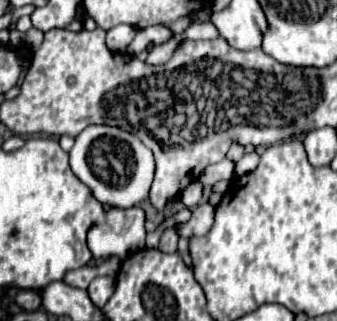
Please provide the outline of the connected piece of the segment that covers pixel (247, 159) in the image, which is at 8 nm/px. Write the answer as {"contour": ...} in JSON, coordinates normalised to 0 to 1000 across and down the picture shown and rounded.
{"contour":[[[760,470],[748,477],[730,477],[706,508],[700,508],[700,539],[706,545],[730,545],[742,533],[754,533],[766,520],[766,502],[772,502],[772,483]]]}

